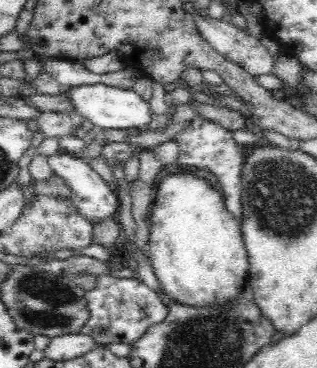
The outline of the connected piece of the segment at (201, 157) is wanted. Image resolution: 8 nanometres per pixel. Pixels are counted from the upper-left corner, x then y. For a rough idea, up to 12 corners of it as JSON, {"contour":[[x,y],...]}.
{"contour":[[196,116],[178,137],[176,167],[208,169],[241,222],[246,149]]}

